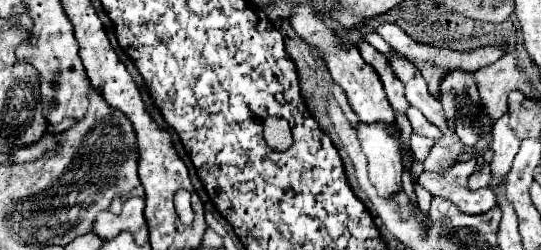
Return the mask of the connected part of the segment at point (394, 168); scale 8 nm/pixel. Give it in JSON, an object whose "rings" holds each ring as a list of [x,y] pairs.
{"rings":[[[361,123],[357,129],[363,153],[369,161],[369,181],[377,189],[377,193],[385,199],[391,199],[399,189],[401,183],[401,157],[399,147],[393,137],[389,137],[385,125],[365,125]]]}

